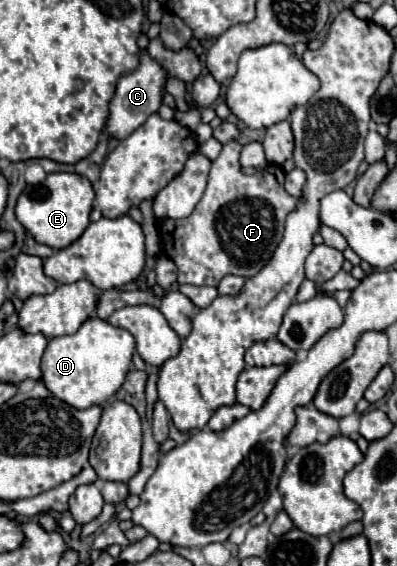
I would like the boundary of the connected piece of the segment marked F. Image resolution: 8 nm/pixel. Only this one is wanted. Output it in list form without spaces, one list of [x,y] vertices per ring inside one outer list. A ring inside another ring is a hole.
[[[237,141],[225,143],[221,155],[213,161],[207,189],[197,207],[193,209],[193,213],[183,219],[167,219],[167,217],[157,219],[163,253],[177,265],[179,283],[217,287],[217,283],[227,275],[239,275],[243,279],[257,275],[267,265],[273,251],[281,243],[287,215],[295,211],[299,205],[299,197],[289,195],[283,183],[285,183],[285,171],[279,165],[267,165],[257,175],[241,173],[239,143]]]

